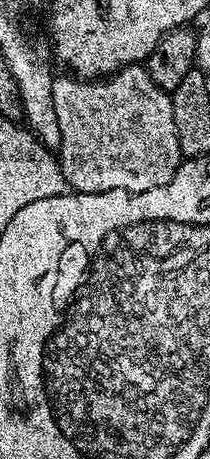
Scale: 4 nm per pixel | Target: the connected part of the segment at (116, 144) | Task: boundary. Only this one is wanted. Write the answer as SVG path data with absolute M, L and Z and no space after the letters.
M147 65L123 66L115 74L95 80L85 80L79 76L67 77L56 76L52 79L54 112L58 115L58 132L62 132L58 161L67 185L78 194L97 194L111 190L137 194L166 185L180 167L182 155L178 132L174 128L172 95L150 80Z

